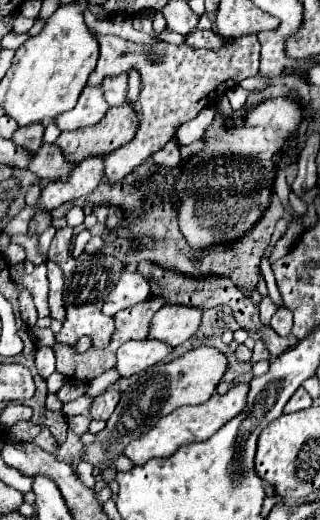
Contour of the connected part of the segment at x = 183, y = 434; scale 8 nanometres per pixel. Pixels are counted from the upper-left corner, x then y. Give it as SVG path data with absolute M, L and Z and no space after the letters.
M238 383L232 389L228 389L226 395L212 395L206 403L202 405L192 405L192 407L180 407L176 411L172 411L170 415L162 417L158 421L158 425L154 425L154 429L150 429L146 435L130 441L124 449L126 457L130 457L134 461L134 465L142 465L152 457L170 457L172 453L176 453L176 449L180 445L186 443L194 443L194 441L206 441L210 439L218 429L222 429L230 419L234 419L238 413L242 413L242 409L246 407L246 397L250 391L250 383Z

